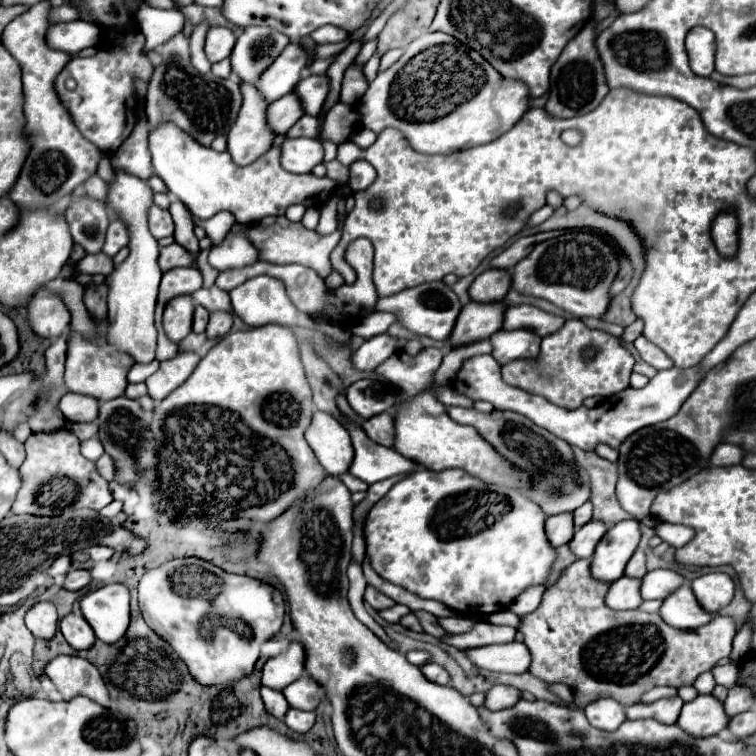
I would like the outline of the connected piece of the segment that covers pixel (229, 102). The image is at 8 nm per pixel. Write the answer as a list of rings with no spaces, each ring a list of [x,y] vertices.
[[[182,31],[156,47],[156,51],[160,53],[162,63],[154,67],[154,73],[148,81],[146,117],[150,127],[156,127],[162,121],[172,121],[206,147],[214,141],[214,137],[226,135],[242,105],[238,83],[232,79],[198,73],[190,63],[190,39]]]

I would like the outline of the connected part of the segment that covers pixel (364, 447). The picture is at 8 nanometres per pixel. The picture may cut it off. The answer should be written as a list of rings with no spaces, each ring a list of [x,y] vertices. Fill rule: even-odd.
[[[346,417],[342,425],[348,429],[348,433],[352,437],[354,451],[356,451],[354,461],[350,465],[350,473],[354,477],[362,479],[364,483],[372,485],[372,483],[384,481],[388,477],[406,475],[406,473],[420,469],[420,465],[416,461],[402,457],[396,449],[382,447],[382,445],[370,441],[366,437],[366,433],[362,431],[362,427],[358,423],[354,423],[352,419]]]

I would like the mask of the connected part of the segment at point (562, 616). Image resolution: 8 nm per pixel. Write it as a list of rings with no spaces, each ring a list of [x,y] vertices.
[[[578,559],[574,565],[562,571],[558,581],[550,585],[542,603],[536,611],[522,615],[518,623],[518,631],[524,635],[524,643],[532,653],[530,673],[546,683],[564,683],[574,693],[574,705],[584,709],[588,703],[600,697],[612,697],[624,707],[634,705],[642,699],[646,691],[656,685],[684,687],[692,685],[696,677],[704,671],[710,671],[720,659],[730,655],[732,639],[736,635],[736,625],[730,617],[716,615],[708,625],[698,627],[696,631],[674,629],[666,625],[658,613],[644,613],[640,609],[632,611],[612,611],[604,605],[604,595],[608,591],[608,583],[600,583],[590,577],[590,559]]]

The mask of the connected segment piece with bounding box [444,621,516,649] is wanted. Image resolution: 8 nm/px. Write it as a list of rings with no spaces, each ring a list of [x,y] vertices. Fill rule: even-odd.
[[[480,621],[470,631],[454,637],[450,635],[444,641],[458,649],[476,649],[476,647],[486,647],[496,643],[510,643],[514,641],[514,633],[516,633],[514,627],[502,627],[502,625],[492,625],[488,621]]]

